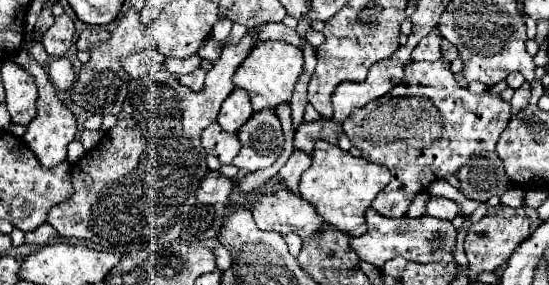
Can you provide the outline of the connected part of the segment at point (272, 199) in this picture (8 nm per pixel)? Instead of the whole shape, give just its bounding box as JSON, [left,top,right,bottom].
[252,190,324,238]

